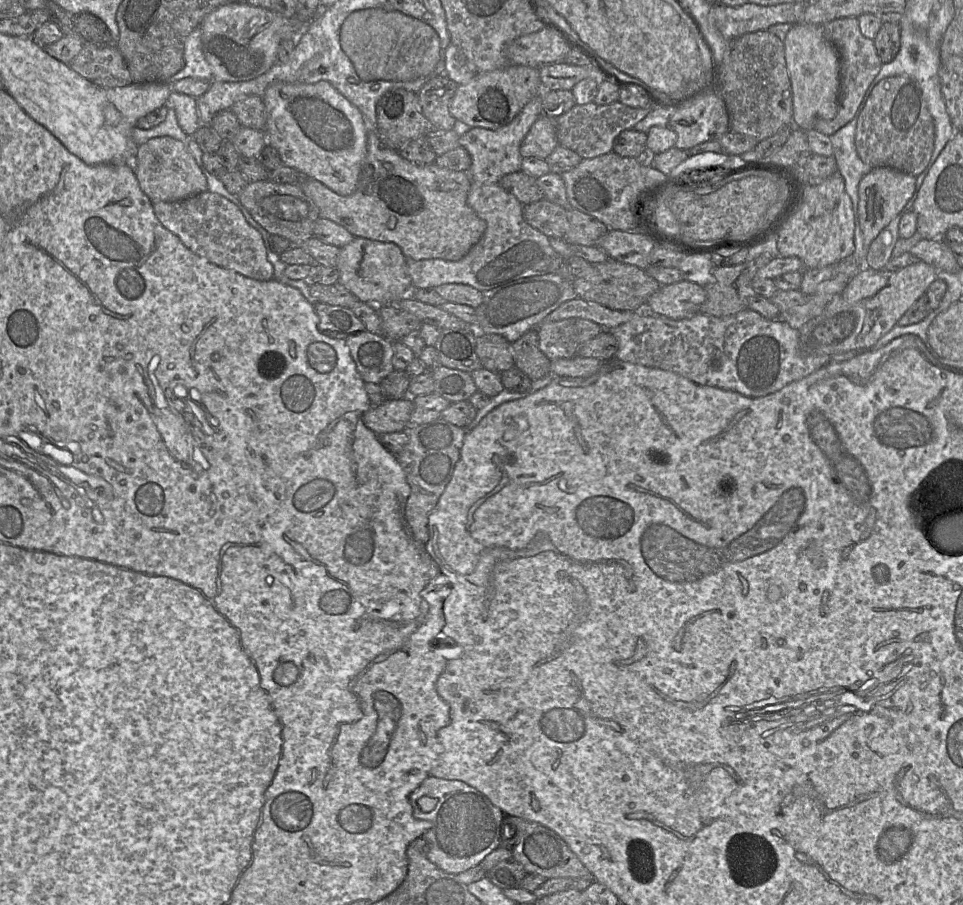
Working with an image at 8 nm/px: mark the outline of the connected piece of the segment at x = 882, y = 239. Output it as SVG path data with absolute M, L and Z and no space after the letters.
M917 191L913 197L907 202L903 211L899 213L872 241L865 258L865 266L873 270L879 271L885 269L887 263L892 258L892 251L900 238L899 222L901 216L905 212L911 212L914 201L917 196Z

